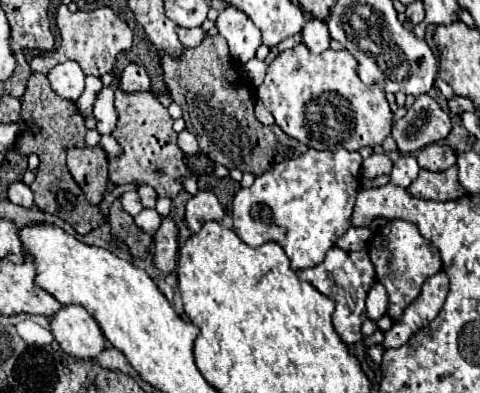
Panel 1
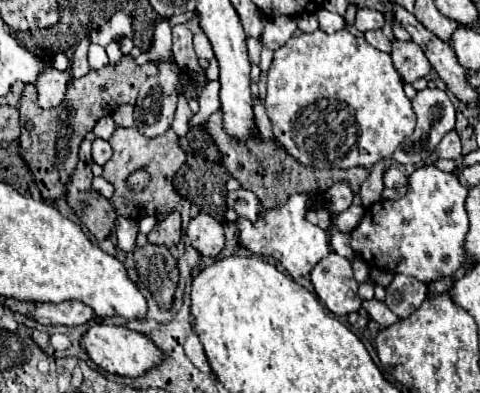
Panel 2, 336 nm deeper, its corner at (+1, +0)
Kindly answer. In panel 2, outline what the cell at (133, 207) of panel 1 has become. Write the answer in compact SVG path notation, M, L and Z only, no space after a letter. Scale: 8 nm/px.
M93 177L93 189L95 189L97 193L101 193L105 199L111 199L113 193L115 193L113 185L111 185L109 181L105 181L103 177Z

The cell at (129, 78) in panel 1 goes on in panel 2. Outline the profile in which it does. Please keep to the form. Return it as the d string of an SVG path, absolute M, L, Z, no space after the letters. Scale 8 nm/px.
M123 55L117 67L105 65L99 71L89 71L81 79L73 79L63 103L55 109L41 109L37 103L35 85L25 85L23 97L19 101L21 127L23 127L19 145L23 147L25 163L29 165L35 177L35 183L39 187L39 193L45 201L57 201L67 197L67 185L77 167L77 153L79 153L81 141L85 139L85 133L93 129L97 119L113 113L119 105L125 105L125 103L133 105L143 81L155 73L157 69L153 63L135 65L131 57Z

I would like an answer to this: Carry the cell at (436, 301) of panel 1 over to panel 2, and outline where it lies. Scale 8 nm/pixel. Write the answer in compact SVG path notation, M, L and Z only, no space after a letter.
M395 275L393 283L387 287L387 307L399 317L407 319L411 313L419 309L419 305L427 297L427 285L417 281L415 277L407 275Z

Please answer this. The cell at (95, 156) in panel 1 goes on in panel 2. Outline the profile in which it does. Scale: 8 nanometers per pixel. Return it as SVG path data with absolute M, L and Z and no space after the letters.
M83 141L81 149L79 149L77 169L67 187L69 189L67 203L97 239L105 239L105 237L109 237L109 233L113 229L115 209L105 197L101 197L91 187L91 179L93 179L91 167L93 167L91 141Z

